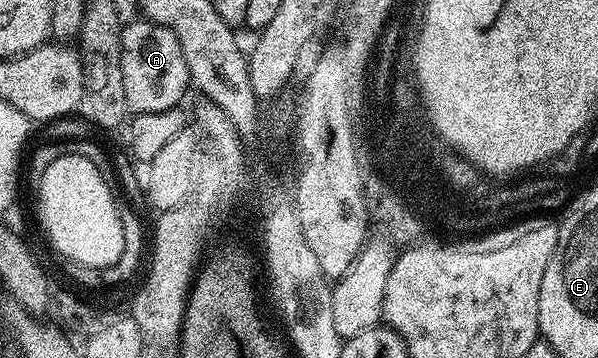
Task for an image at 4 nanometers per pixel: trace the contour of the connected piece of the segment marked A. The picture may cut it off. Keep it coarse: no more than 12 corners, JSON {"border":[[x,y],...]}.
{"border":[[137,17],[122,29],[126,106],[179,106],[190,70],[172,29]]}

